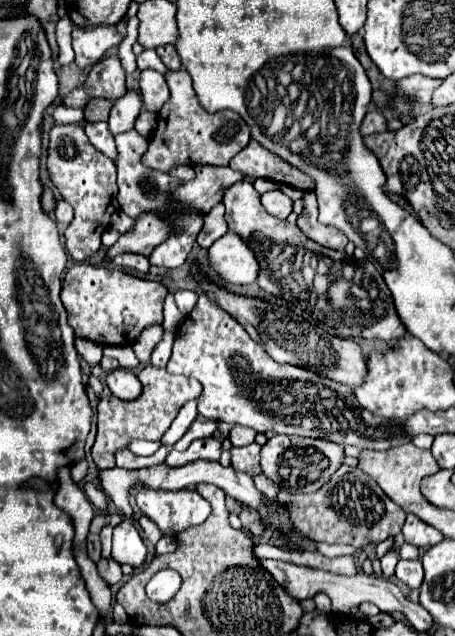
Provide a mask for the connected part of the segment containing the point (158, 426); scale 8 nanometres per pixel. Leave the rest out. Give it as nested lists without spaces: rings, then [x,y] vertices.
[[[146,364],[146,368],[138,372],[138,378],[144,390],[136,400],[128,402],[109,395],[102,397],[98,402],[98,434],[92,446],[92,458],[100,470],[114,468],[114,452],[118,448],[126,448],[132,438],[160,440],[164,432],[170,428],[172,420],[178,416],[178,410],[188,400],[196,400],[202,392],[198,380],[186,376],[174,376],[166,368],[156,368],[152,364]]]

